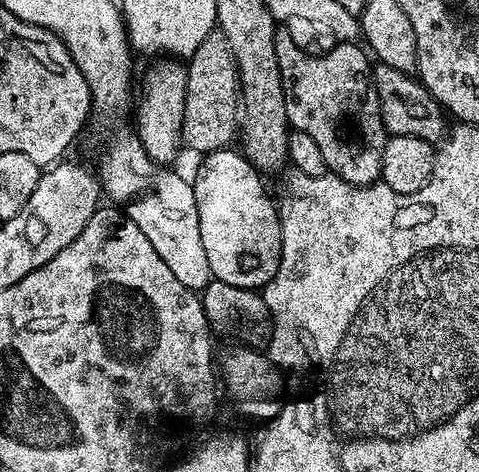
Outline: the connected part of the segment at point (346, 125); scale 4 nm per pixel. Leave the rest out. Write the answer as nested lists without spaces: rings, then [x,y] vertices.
[[[279,28],[275,32],[277,64],[281,68],[290,129],[313,136],[330,173],[350,186],[374,186],[381,178],[381,156],[389,135],[381,120],[373,62],[368,51],[360,46],[355,42],[341,42],[332,45],[328,54],[314,58],[293,40],[290,30]]]

